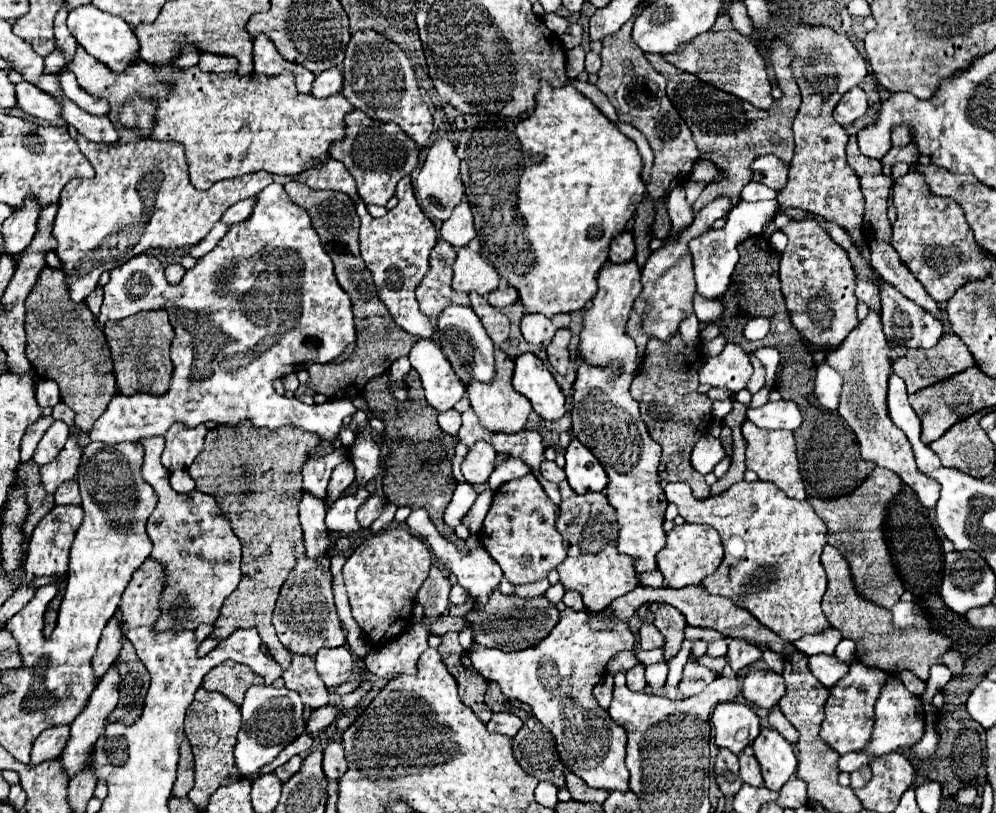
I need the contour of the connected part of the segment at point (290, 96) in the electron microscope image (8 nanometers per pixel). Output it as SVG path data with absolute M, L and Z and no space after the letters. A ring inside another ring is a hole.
M82 46L76 48L76 56L64 66L64 70L72 72L78 78L80 88L88 94L110 102L108 118L124 142L138 142L144 138L136 128L120 124L120 108L128 104L128 98L140 94L156 104L150 138L176 140L184 146L190 180L198 190L210 188L218 180L258 170L296 174L302 172L312 158L326 160L328 146L344 138L344 116L352 110L352 104L348 104L342 94L320 100L312 94L300 94L292 74L266 78L260 74L240 76L236 72L206 74L196 66L164 66L162 72L172 80L172 84L168 84L160 82L154 66L144 60L134 60L124 72L112 72Z

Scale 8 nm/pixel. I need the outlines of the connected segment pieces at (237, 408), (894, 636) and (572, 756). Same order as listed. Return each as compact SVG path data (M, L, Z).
M274 182L266 186L256 196L252 214L244 222L232 224L216 248L202 256L196 266L184 274L180 284L168 284L164 266L158 258L148 254L134 256L114 268L110 272L110 282L104 286L104 302L98 322L106 324L108 320L122 320L142 310L166 310L170 314L176 332L170 346L174 364L170 388L162 396L136 394L128 398L118 394L96 420L90 430L90 440L106 444L140 442L150 436L164 436L172 424L194 428L208 420L214 424L250 420L256 428L264 426L270 430L292 426L312 432L322 440L334 440L342 428L342 420L356 412L350 400L332 400L316 406L290 404L286 396L276 396L272 388L276 378L298 372L316 362L332 362L350 342L356 340L352 304L334 276L332 260L324 252L320 238L312 228L310 216L286 196L282 184Z
M830 544L824 546L822 566L824 566L826 578L828 578L828 588L822 598L822 612L824 612L826 620L842 632L844 638L850 638L856 642L858 662L862 662L864 666L880 668L890 674L896 674L900 670L910 670L922 680L928 678L930 666L942 664L940 656L950 650L950 646L952 646L950 638L940 636L932 630L922 630L922 628L906 628L906 630L894 628L890 610L876 608L876 604L864 600L862 596L858 596L858 592L854 592L852 578L848 572L848 562Z
M564 608L560 612L558 626L542 642L538 642L532 648L526 648L520 652L502 652L498 648L472 644L468 654L470 654L474 670L486 680L498 682L506 698L520 700L532 708L532 714L552 732L558 754L568 770L578 774L592 788L602 788L608 792L612 790L628 792L628 768L624 764L626 732L610 718L610 714L604 708L600 708L600 704L592 696L592 688L604 678L608 660L620 650L632 650L636 638L630 626L624 622L618 622L616 626L606 628L606 630L592 630L588 628L586 618L588 618L588 610L572 612L572 608Z

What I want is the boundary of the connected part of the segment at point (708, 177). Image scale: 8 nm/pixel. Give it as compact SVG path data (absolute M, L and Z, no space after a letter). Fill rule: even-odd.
M702 158L700 162L696 162L696 166L694 166L692 172L690 172L690 180L694 180L694 182L704 182L704 184L714 182L716 176L718 176L718 168L716 168L710 160L704 160L704 158Z

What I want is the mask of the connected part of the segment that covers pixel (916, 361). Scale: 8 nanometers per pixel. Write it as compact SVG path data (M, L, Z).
M942 334L938 344L930 350L908 350L906 356L896 358L892 364L892 370L906 382L908 386L908 394L914 394L926 386L932 386L944 378L950 378L952 374L958 374L970 366L974 366L974 358L970 354L970 350L960 342L960 338L956 338L954 334Z

